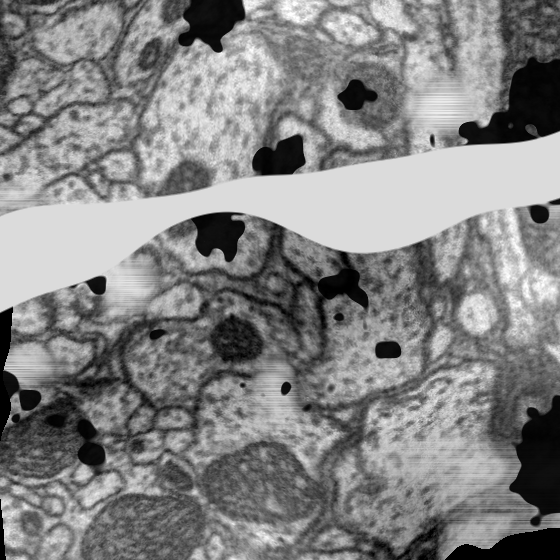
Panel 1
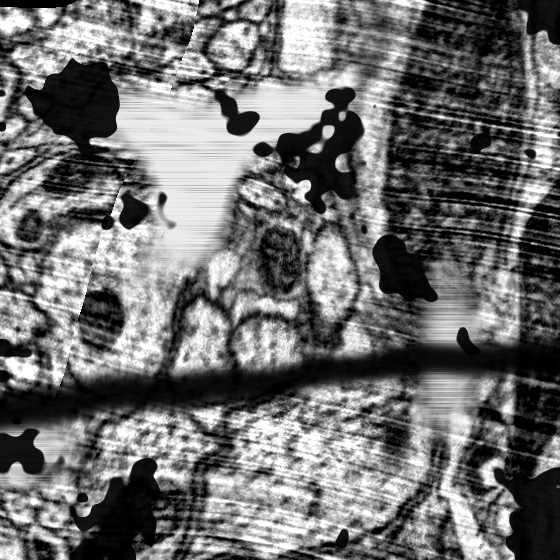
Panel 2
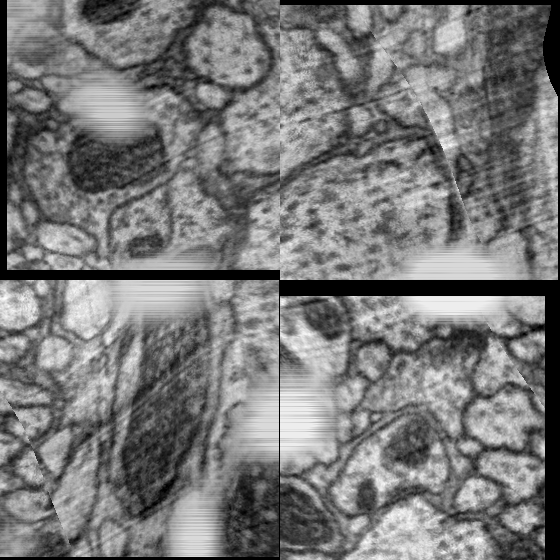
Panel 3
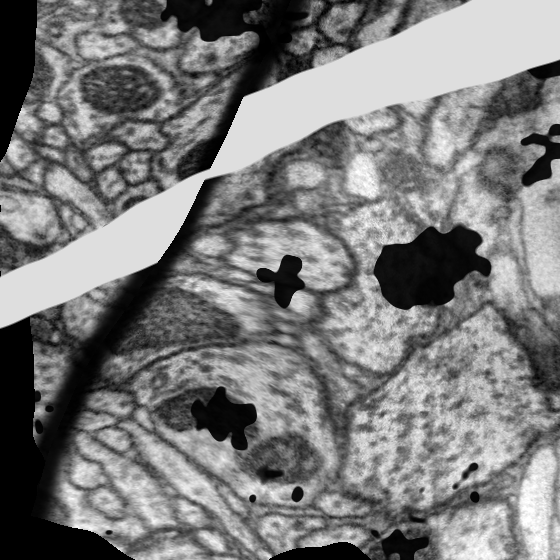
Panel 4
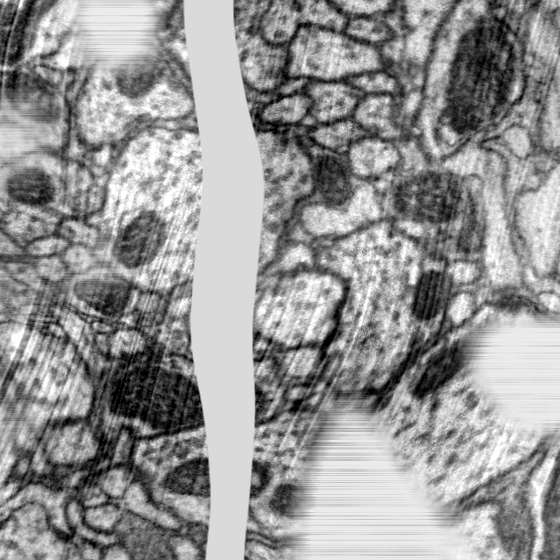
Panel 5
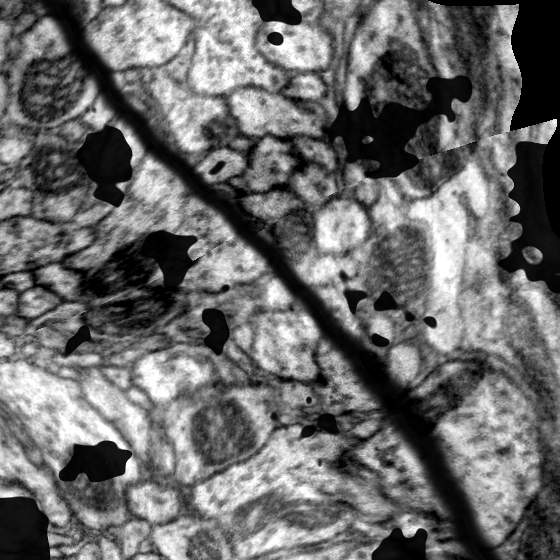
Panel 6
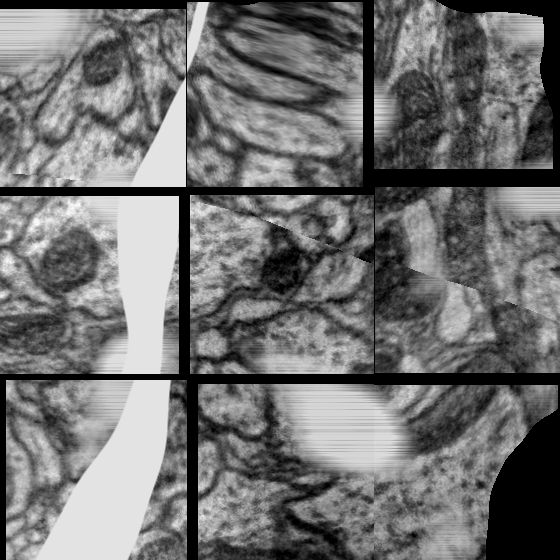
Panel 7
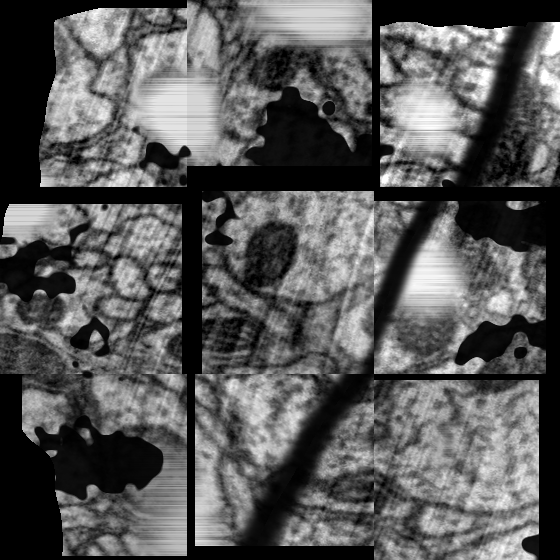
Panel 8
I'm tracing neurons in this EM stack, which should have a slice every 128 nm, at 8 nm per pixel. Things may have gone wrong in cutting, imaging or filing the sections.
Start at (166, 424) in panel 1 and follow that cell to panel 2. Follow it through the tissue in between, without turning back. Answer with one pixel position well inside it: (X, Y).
(65, 487)

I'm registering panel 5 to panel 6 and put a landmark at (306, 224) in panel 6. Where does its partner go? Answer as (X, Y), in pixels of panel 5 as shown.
(351, 165)

